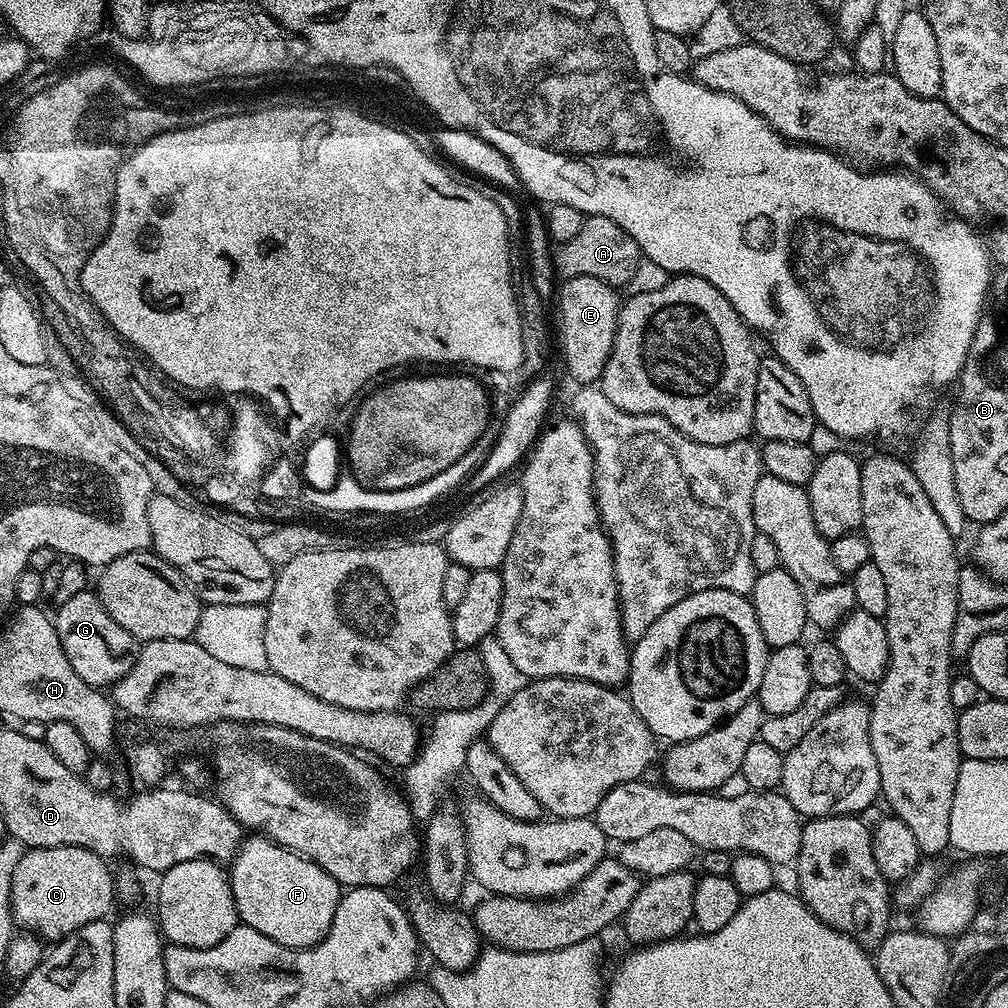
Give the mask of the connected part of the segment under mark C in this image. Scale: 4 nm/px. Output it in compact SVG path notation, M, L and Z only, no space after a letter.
M54 846L30 848L13 874L12 918L21 929L36 933L45 942L65 940L90 922L111 917L117 885L112 885L109 861L89 848Z

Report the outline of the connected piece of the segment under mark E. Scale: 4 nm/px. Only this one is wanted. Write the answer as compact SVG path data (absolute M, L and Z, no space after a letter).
M570 278L561 283L560 288L560 344L564 347L564 364L568 372L577 380L577 385L592 386L604 373L610 350L614 346L616 327L620 317L621 297L616 297L617 289L598 278Z

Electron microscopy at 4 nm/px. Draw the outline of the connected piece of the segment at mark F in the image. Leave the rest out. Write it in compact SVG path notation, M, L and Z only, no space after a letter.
M259 834L249 835L241 843L236 857L230 861L230 879L239 923L258 930L258 934L266 934L266 938L274 938L274 942L287 948L312 948L322 942L334 922L334 910L338 910L342 895L341 884L326 874L322 866Z

